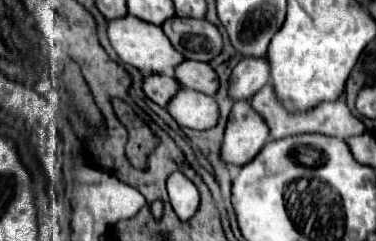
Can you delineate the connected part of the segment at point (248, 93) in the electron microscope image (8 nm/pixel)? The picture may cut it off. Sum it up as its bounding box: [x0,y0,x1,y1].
[230,57,270,99]

